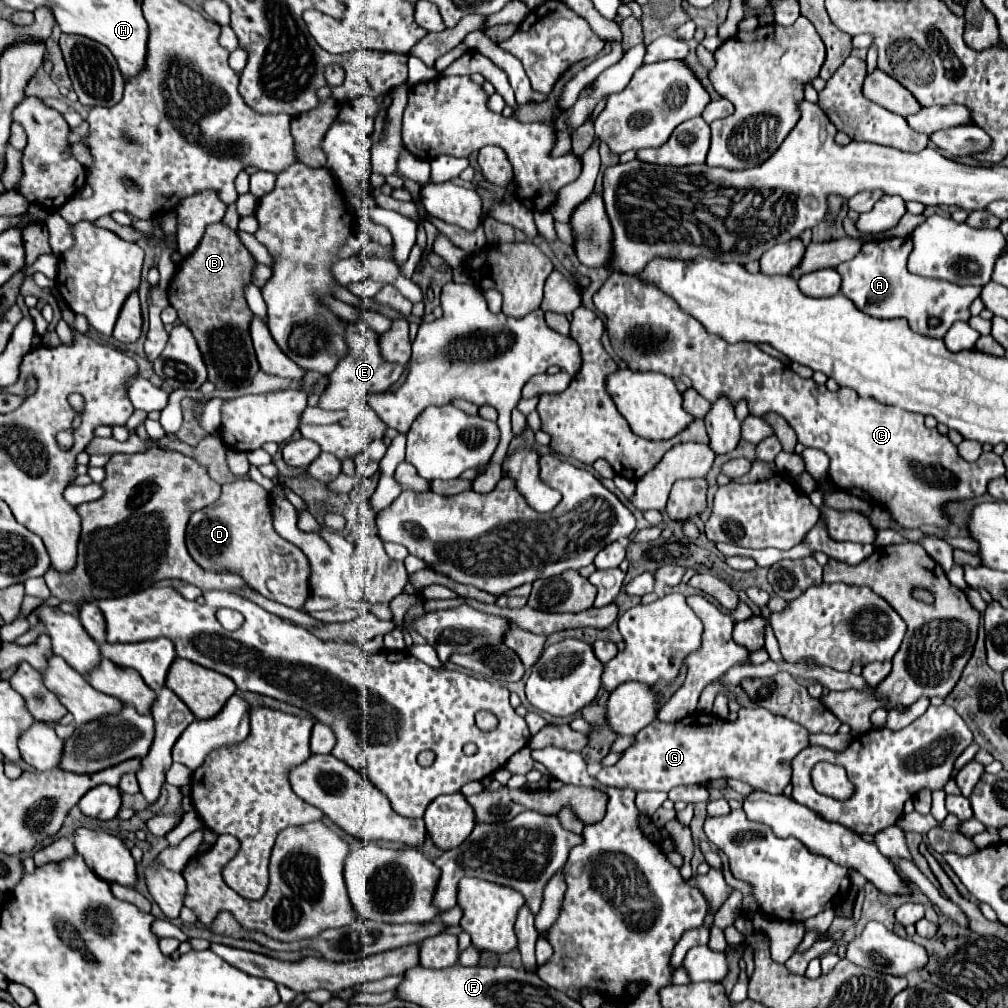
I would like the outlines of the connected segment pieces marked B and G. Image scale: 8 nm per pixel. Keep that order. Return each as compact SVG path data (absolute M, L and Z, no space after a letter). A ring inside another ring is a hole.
M223 223L207 227L205 237L193 255L185 257L169 283L169 303L177 309L179 321L191 329L203 353L209 381L217 389L241 389L251 385L259 363L249 337L251 311L241 287L251 281L255 259L249 255L233 229Z
M743 707L737 721L725 721L709 713L693 713L671 723L655 717L635 735L633 745L621 753L619 761L609 769L603 767L595 779L619 789L667 793L677 785L703 785L711 779L733 777L777 795L791 781L793 755L807 745L805 727L761 707Z

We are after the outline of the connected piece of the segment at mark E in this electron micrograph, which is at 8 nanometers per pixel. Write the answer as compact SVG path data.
M367 321L359 323L347 323L345 329L345 341L349 341L349 353L341 359L341 363L335 367L335 371L329 375L329 387L325 395L321 395L319 407L323 409L345 409L351 399L355 397L367 397L369 393L381 393L387 391L393 383L399 381L403 373L403 365L385 363L379 357L379 345L377 345L377 333L369 327Z

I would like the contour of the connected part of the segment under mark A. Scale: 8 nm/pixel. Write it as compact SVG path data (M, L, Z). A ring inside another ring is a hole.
M893 237L893 239L865 243L851 261L845 261L835 267L841 275L841 293L871 317L881 317L881 319L903 317L909 321L915 333L929 337L943 337L955 321L969 319L969 305L973 299L979 297L981 287L971 287L971 285L959 287L955 283L911 275L905 267L909 251L911 251L909 237L907 239ZM931 315L941 319L941 325L937 329L931 329L927 325L927 317Z

